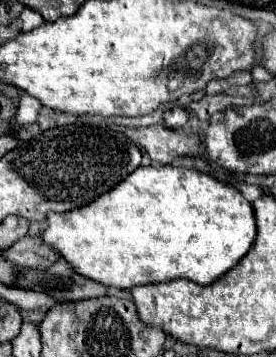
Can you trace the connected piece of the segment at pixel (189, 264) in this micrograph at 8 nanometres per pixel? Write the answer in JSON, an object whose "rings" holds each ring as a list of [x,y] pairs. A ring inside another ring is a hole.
{"rings":[[[159,165],[139,167],[129,179],[109,191],[109,195],[101,195],[101,199],[95,199],[85,207],[69,213],[49,213],[49,227],[41,237],[45,243],[53,245],[77,273],[107,287],[131,289],[135,285],[163,283],[171,279],[189,279],[199,285],[209,285],[247,255],[255,235],[257,225],[253,205],[233,183],[219,181],[197,169]]]}

